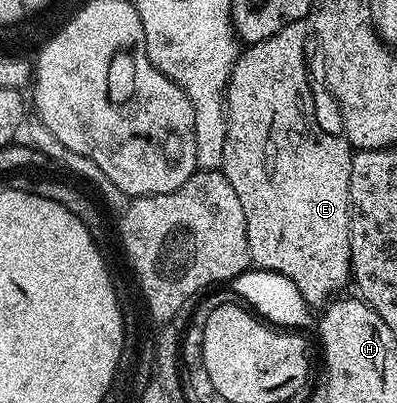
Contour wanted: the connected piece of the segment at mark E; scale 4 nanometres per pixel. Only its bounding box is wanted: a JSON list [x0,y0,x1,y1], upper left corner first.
[221,21,352,307]

